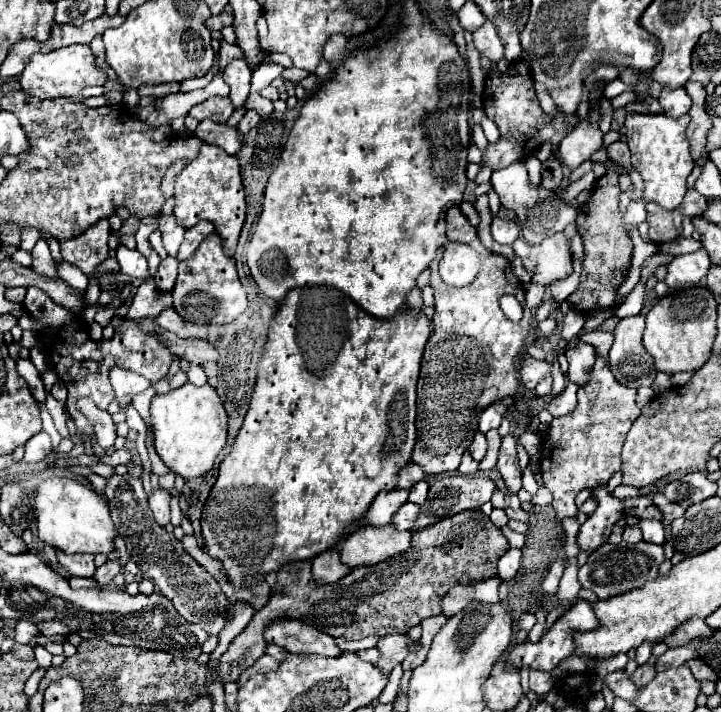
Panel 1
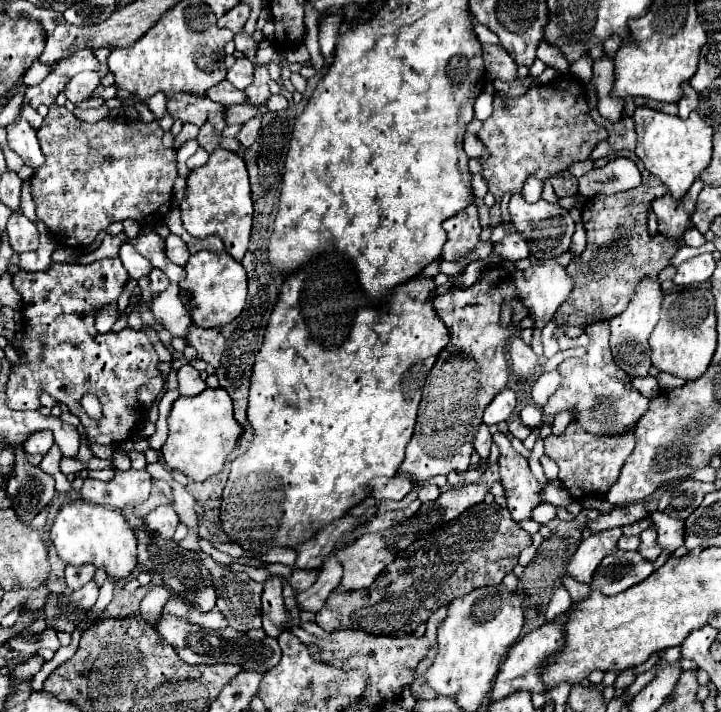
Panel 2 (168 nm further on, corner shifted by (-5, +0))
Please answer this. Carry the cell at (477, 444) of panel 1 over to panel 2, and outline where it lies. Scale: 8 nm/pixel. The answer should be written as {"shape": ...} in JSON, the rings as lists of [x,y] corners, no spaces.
{"shape":[[[480,425],[480,427],[478,427],[478,433],[474,435],[472,445],[474,445],[476,453],[478,453],[482,459],[488,459],[488,455],[490,455],[490,445],[492,445],[492,433],[490,433],[490,427],[488,427],[488,425]]]}

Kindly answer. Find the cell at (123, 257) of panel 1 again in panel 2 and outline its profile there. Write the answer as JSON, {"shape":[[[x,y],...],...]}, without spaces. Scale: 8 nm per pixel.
{"shape":[[[124,243],[120,247],[120,255],[118,257],[120,257],[124,269],[128,271],[130,279],[138,281],[140,277],[146,277],[152,271],[152,263],[146,257],[142,257],[132,243]]]}

